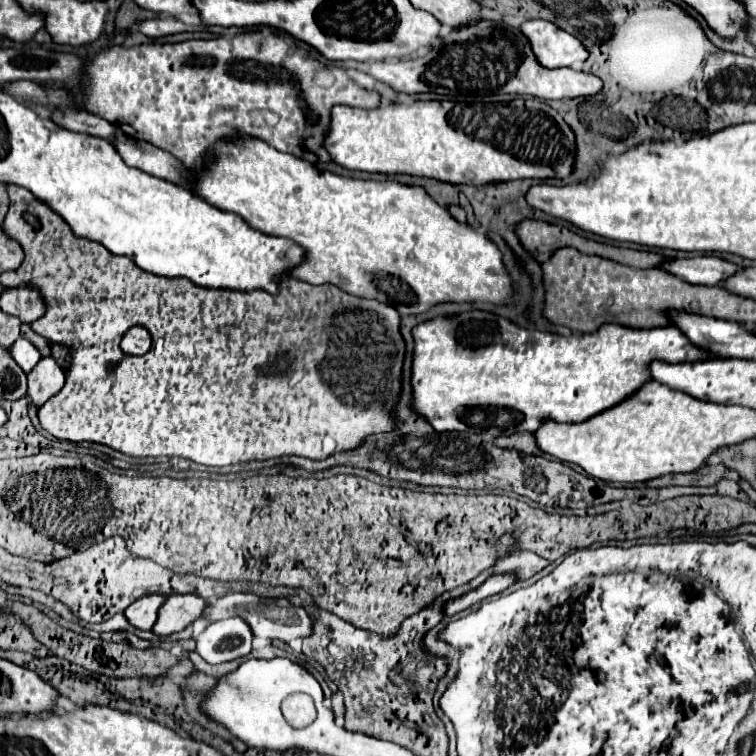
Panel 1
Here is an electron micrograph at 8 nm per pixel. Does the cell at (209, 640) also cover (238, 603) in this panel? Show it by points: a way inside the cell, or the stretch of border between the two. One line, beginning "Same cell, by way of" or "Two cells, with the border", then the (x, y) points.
Two cells, with the border (212, 621), (227, 619), (229, 616), (243, 617), (248, 622), (249, 628), (252, 628), (252, 633), (255, 635), (255, 637)

